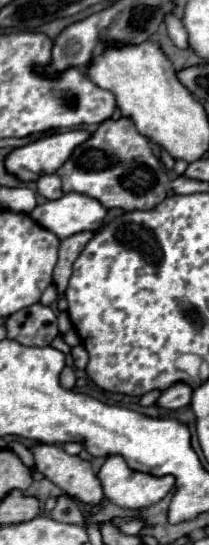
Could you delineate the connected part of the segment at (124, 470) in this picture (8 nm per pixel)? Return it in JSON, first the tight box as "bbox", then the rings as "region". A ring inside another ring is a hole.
{"bbox":[98,455,176,509],"region":[[[120,455],[106,457],[98,471],[98,479],[102,483],[104,495],[126,509],[142,509],[160,501],[176,483],[172,475],[152,477],[150,473],[134,471]]]}

